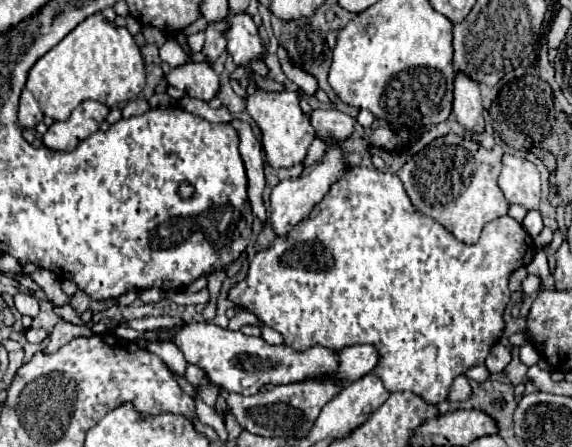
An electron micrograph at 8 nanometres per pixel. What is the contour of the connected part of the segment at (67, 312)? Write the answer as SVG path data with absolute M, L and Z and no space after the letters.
M64 305L64 307L60 307L60 309L56 309L56 315L62 315L66 321L70 321L70 323L76 323L76 325L84 325L84 321L82 321L82 317L70 307L70 305Z

